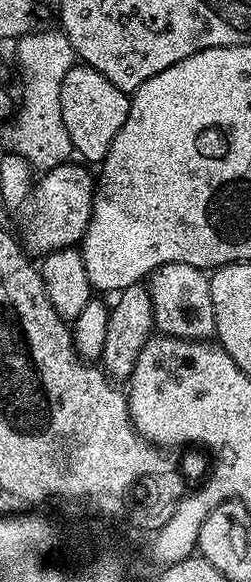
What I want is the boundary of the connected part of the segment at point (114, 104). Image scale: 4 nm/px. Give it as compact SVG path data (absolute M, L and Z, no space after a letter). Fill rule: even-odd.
M75 63L64 75L59 87L60 110L63 111L64 125L68 129L73 152L83 162L101 163L108 155L108 147L112 147L112 139L116 139L116 131L124 127L124 119L128 119L130 97L127 90L113 85L100 71L91 65Z

